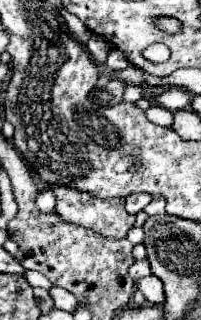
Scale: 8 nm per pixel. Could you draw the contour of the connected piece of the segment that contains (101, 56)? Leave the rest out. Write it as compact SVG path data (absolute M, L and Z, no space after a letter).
M92 36L90 42L86 44L86 50L96 64L102 64L102 62L106 62L106 56L108 56L108 42L100 36Z

